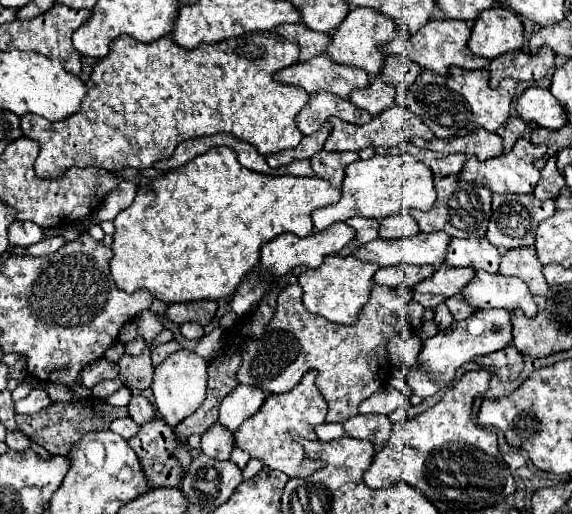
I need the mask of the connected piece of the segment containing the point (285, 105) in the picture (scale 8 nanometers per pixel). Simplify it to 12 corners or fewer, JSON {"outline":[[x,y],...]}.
{"outline":[[276,31],[110,43],[78,113],[32,113],[42,179],[146,169],[232,133],[294,149],[310,97]]}

